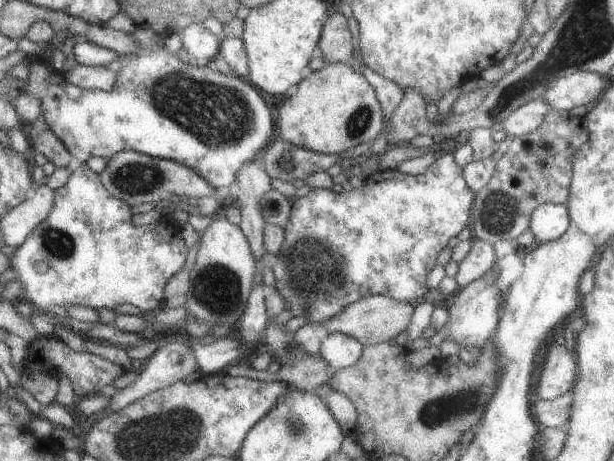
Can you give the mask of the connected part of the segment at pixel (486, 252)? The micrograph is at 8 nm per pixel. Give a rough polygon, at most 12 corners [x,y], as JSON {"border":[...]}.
{"border":[[473,238],[454,276],[458,290],[491,270],[489,241]]}

